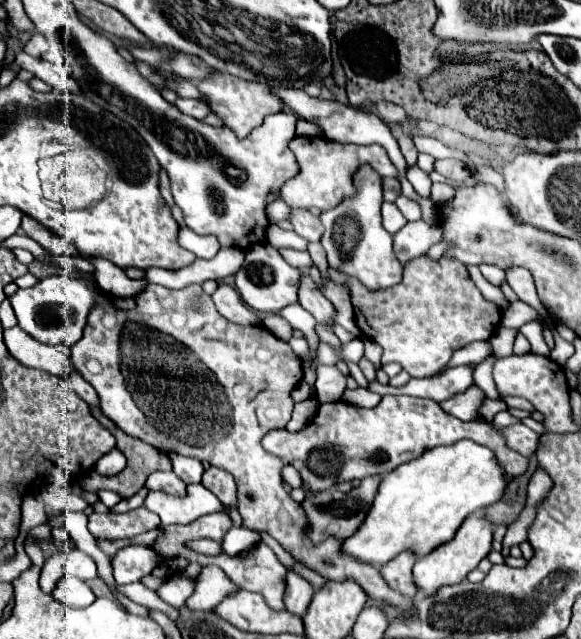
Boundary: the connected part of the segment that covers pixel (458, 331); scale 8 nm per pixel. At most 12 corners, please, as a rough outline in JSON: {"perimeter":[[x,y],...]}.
{"perimeter":[[417,256],[351,288],[355,322],[413,378],[489,340],[501,308],[465,264]]}

